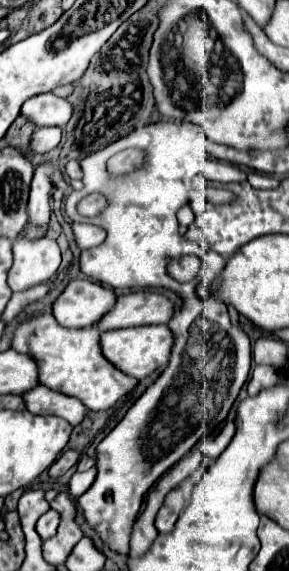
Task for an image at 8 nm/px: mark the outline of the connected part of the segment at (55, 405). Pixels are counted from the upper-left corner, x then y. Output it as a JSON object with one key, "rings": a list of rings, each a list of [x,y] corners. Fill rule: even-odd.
{"rings":[[[36,386],[30,392],[26,392],[22,398],[32,414],[42,414],[42,416],[52,414],[68,420],[72,426],[78,426],[88,414],[88,410],[80,404],[80,400],[50,390],[48,386]]]}

